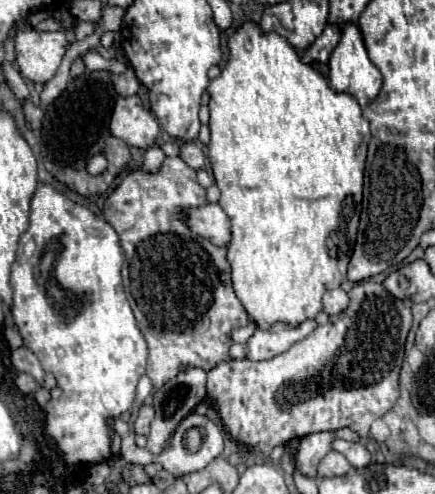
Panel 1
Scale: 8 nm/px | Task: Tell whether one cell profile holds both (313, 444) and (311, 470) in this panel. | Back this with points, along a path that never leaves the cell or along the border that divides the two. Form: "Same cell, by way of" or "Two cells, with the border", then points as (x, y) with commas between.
Same cell, by way of (305, 457)

